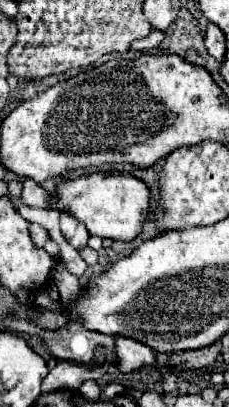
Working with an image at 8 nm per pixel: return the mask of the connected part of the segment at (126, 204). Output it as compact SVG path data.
M92 172L88 176L60 182L58 190L52 192L52 198L56 200L52 208L56 208L58 212L72 214L88 228L92 236L130 242L140 234L146 222L150 190L142 180L126 172Z

